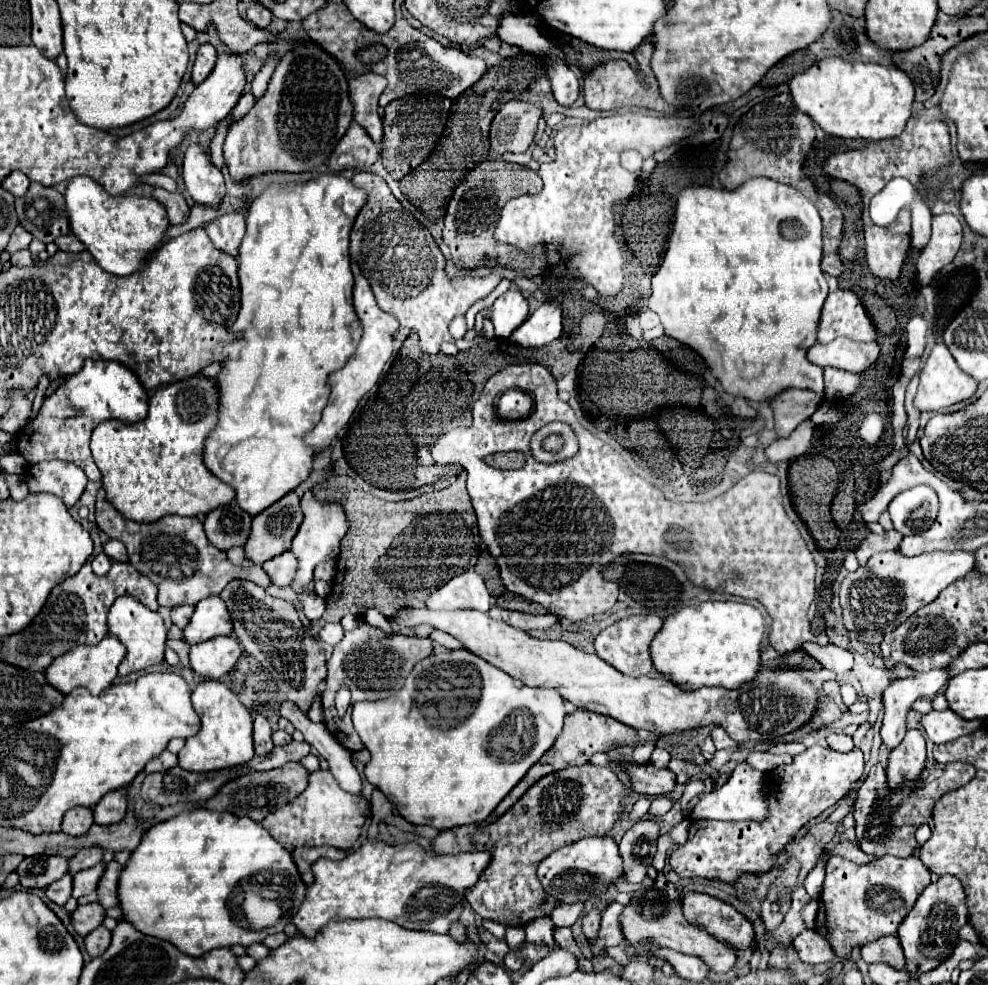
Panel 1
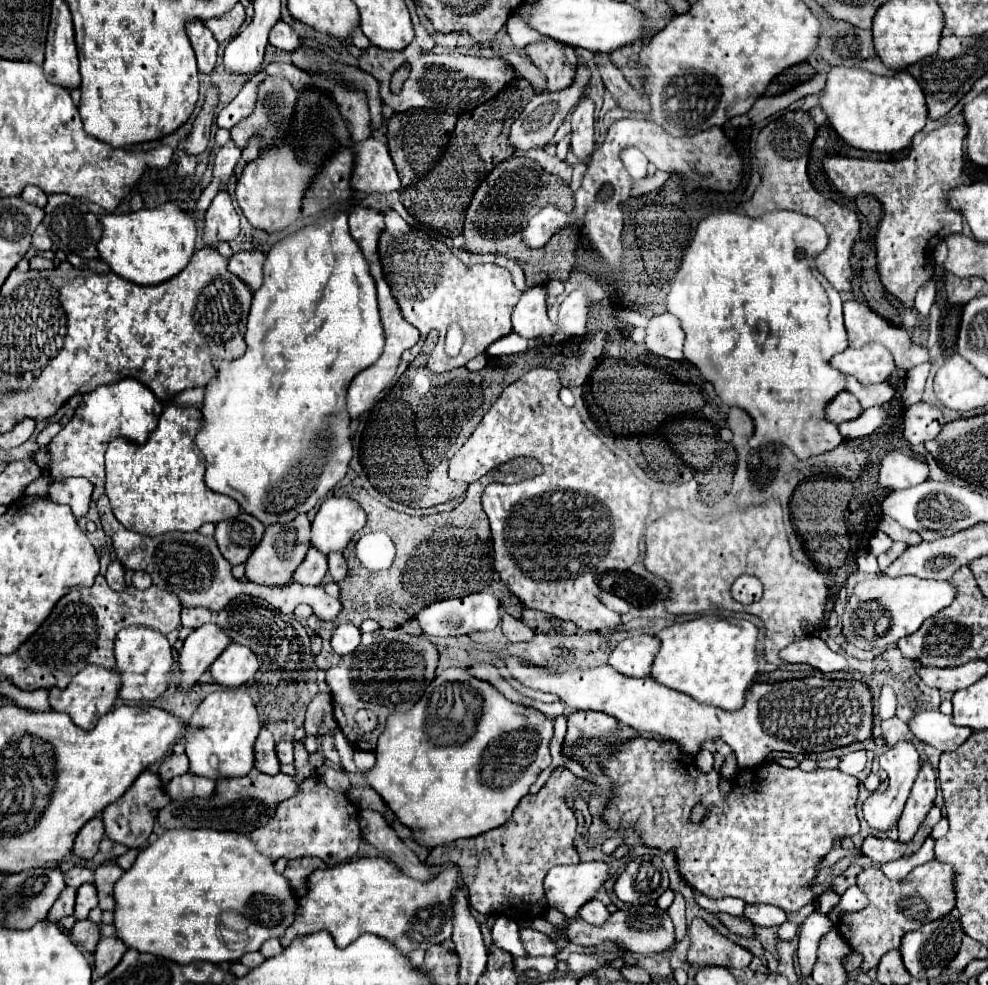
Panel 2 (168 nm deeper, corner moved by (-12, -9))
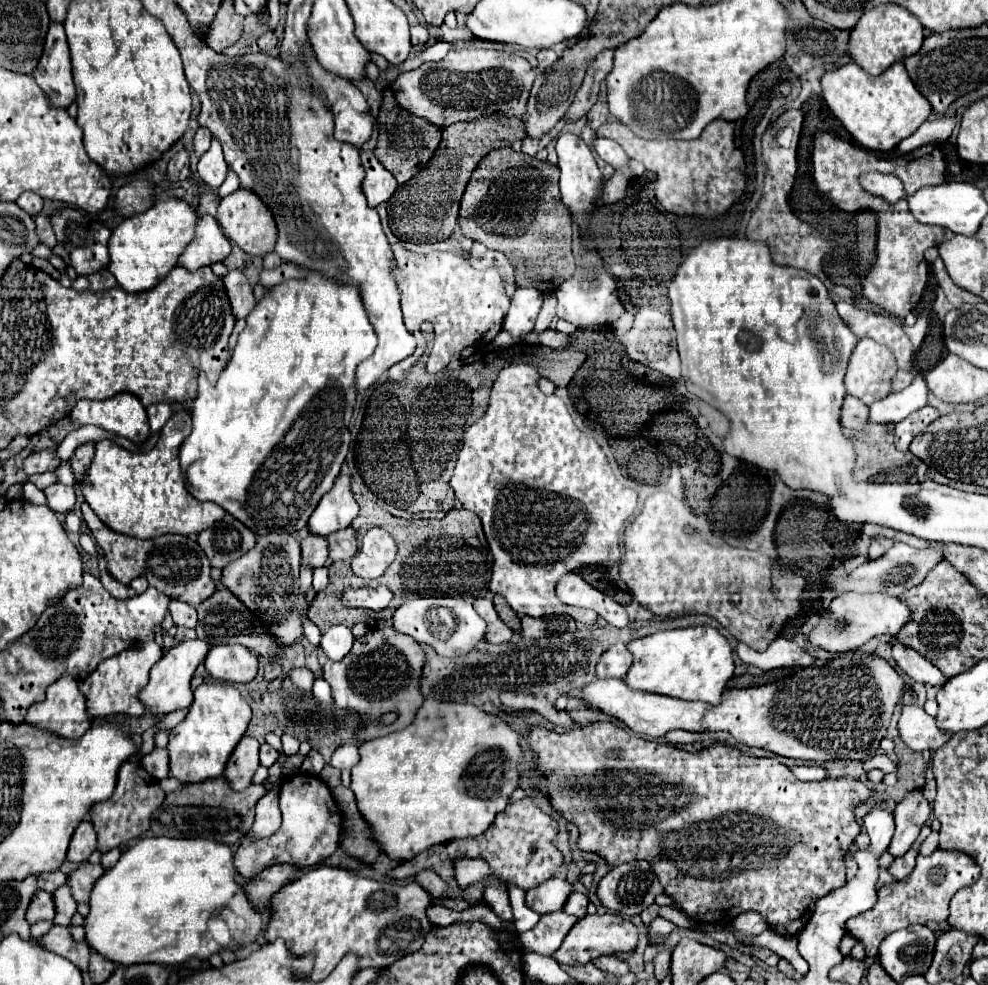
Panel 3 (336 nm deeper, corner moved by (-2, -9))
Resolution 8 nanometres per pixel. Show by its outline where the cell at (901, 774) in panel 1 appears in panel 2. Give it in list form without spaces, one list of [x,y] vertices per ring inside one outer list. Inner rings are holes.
[[[923,762],[921,770],[917,774],[917,780],[911,788],[911,794],[907,798],[907,804],[903,808],[903,814],[899,818],[899,840],[909,842],[913,834],[917,832],[917,826],[925,820],[929,808],[935,802],[935,782],[937,774],[931,766],[931,762]]]

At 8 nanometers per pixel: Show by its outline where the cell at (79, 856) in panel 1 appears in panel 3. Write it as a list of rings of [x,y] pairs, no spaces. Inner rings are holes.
[[[57,870],[57,872],[47,872],[47,874],[41,874],[41,876],[37,878],[37,888],[39,888],[39,890],[45,890],[45,892],[53,892],[53,890],[57,890],[59,886],[63,886],[65,880],[67,880],[67,874],[63,874],[61,870]]]

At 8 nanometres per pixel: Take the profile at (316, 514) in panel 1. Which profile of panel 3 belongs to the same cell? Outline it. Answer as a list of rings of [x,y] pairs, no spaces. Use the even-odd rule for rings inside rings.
[[[339,474],[335,478],[331,492],[327,492],[321,498],[319,506],[309,518],[309,530],[319,536],[329,536],[335,530],[347,528],[357,516],[357,512],[359,512],[359,506],[351,492],[351,478],[345,474]]]

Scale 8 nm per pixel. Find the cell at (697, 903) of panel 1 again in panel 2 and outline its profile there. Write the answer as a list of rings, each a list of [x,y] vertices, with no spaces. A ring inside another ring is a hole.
[[[693,918],[689,934],[691,934],[691,948],[687,958],[695,966],[709,964],[709,966],[747,968],[753,960],[753,954],[747,948],[725,938],[703,918]]]

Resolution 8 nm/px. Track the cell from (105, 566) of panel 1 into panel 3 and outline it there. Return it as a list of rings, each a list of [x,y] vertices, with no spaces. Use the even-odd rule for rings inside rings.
[[[101,566],[101,582],[103,582],[103,586],[109,590],[111,596],[115,596],[115,598],[127,598],[127,596],[129,596],[129,594],[127,594],[127,586],[123,586],[123,584],[115,582],[111,576],[107,576],[107,572],[105,572],[103,566]]]

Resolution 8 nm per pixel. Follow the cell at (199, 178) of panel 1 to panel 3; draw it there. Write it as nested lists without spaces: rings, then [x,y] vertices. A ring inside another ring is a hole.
[[[203,216],[197,224],[195,242],[191,242],[185,254],[181,254],[177,264],[193,272],[203,266],[211,266],[215,262],[225,262],[229,254],[231,254],[231,244],[219,230],[217,220],[213,216]]]

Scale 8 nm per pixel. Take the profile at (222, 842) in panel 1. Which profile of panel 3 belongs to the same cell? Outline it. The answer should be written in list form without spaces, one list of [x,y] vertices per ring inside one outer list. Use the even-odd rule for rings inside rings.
[[[141,838],[137,844],[129,846],[121,854],[119,862],[95,882],[95,888],[91,888],[89,914],[83,924],[85,942],[91,950],[97,950],[107,960],[123,966],[141,962],[179,964],[193,956],[209,958],[209,954],[219,952],[219,948],[213,944],[207,922],[221,908],[229,908],[247,920],[247,940],[255,940],[255,936],[263,930],[261,914],[251,908],[243,888],[235,884],[233,850],[229,846],[207,842],[203,838]]]

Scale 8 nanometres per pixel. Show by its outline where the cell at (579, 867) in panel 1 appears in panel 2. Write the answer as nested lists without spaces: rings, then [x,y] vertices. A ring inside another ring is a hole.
[[[579,862],[553,866],[545,876],[545,894],[549,906],[565,916],[577,916],[579,908],[593,900],[609,878],[607,862]]]

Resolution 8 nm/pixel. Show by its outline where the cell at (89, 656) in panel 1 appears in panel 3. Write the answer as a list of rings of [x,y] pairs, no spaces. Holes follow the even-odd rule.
[[[63,676],[47,688],[47,698],[43,702],[37,702],[35,706],[31,706],[25,722],[31,726],[37,726],[39,730],[61,736],[61,738],[71,738],[71,740],[81,738],[91,728],[91,718],[85,714],[85,710],[87,710],[85,706],[87,704],[85,704],[83,694],[79,692],[77,680],[71,676]]]

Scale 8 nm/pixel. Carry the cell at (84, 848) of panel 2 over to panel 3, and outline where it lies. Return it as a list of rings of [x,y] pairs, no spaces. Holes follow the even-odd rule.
[[[81,822],[77,826],[73,838],[71,838],[67,860],[77,862],[77,864],[87,862],[87,858],[95,850],[95,844],[97,844],[97,836],[95,836],[95,830],[93,830],[91,822]]]

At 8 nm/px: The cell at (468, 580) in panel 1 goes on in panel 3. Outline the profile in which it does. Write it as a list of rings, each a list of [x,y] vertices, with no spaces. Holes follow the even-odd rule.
[[[415,598],[403,602],[393,614],[393,628],[415,638],[419,644],[431,646],[439,656],[463,656],[475,648],[485,634],[485,622],[465,600],[453,598]]]

